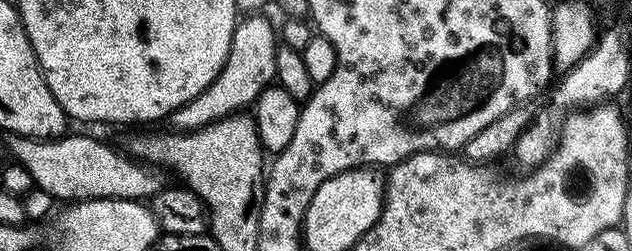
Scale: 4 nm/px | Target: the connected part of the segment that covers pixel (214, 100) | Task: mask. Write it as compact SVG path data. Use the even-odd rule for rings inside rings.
M244 16L236 23L236 31L230 44L228 60L220 70L220 75L206 90L192 99L186 107L188 118L197 127L209 126L218 118L243 111L255 103L257 96L273 85L276 76L276 52L278 34L264 16Z

